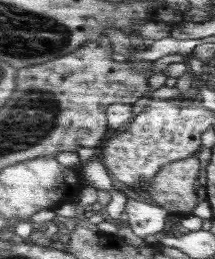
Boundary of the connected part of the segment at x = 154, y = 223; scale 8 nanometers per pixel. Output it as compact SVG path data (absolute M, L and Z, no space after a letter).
M127 199L124 212L128 217L127 225L142 240L145 240L149 235L163 231L165 217L170 215L169 210L156 204L146 203L142 199L137 201Z

